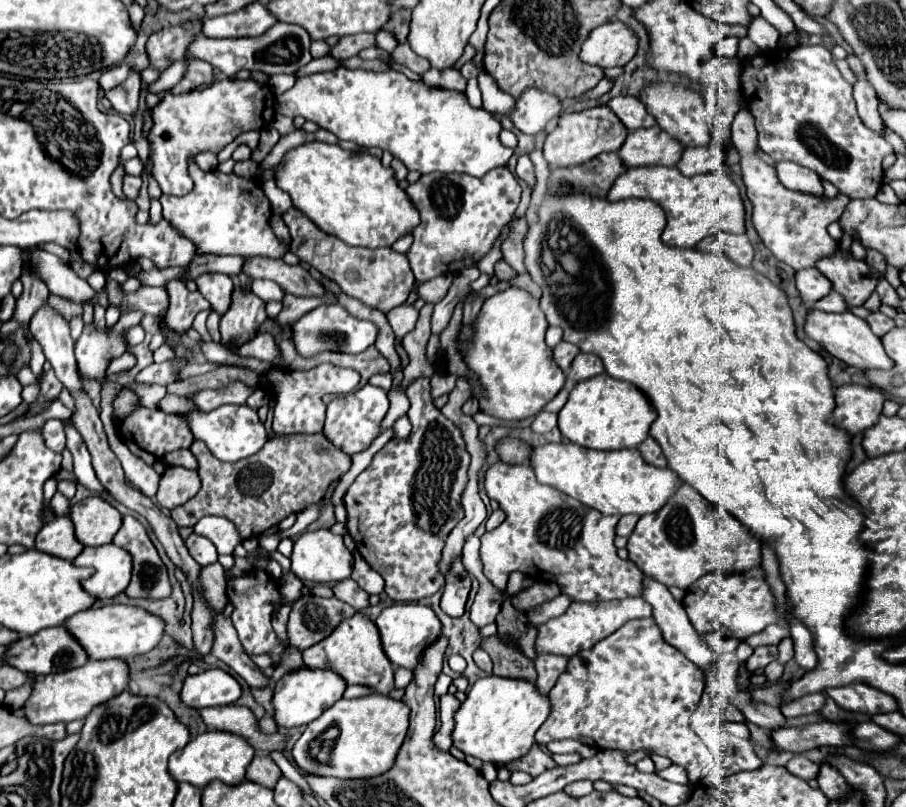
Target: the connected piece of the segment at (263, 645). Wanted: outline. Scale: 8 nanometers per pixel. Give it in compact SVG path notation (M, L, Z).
M252 570L246 576L228 580L228 596L230 596L232 604L234 604L234 612L230 614L230 618L234 620L234 628L238 630L240 642L244 646L244 652L250 654L250 656L258 656L258 654L268 652L268 654L272 654L274 668L276 668L278 660L280 660L280 654L288 646L288 642L280 642L276 638L276 634L272 630L272 624L270 624L274 610L282 604L276 580L272 580L272 576L266 574L264 570Z

